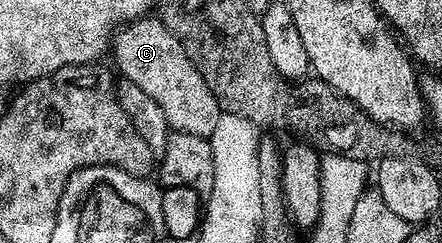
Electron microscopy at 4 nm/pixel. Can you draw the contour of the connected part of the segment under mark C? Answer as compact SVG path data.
M148 20L133 21L115 34L116 65L124 72L121 73L123 80L133 81L142 87L142 91L146 91L146 95L162 107L169 130L211 138L222 112L220 104L190 63L186 51L182 51L178 39L174 39L174 35L170 35L168 28L159 20Z

